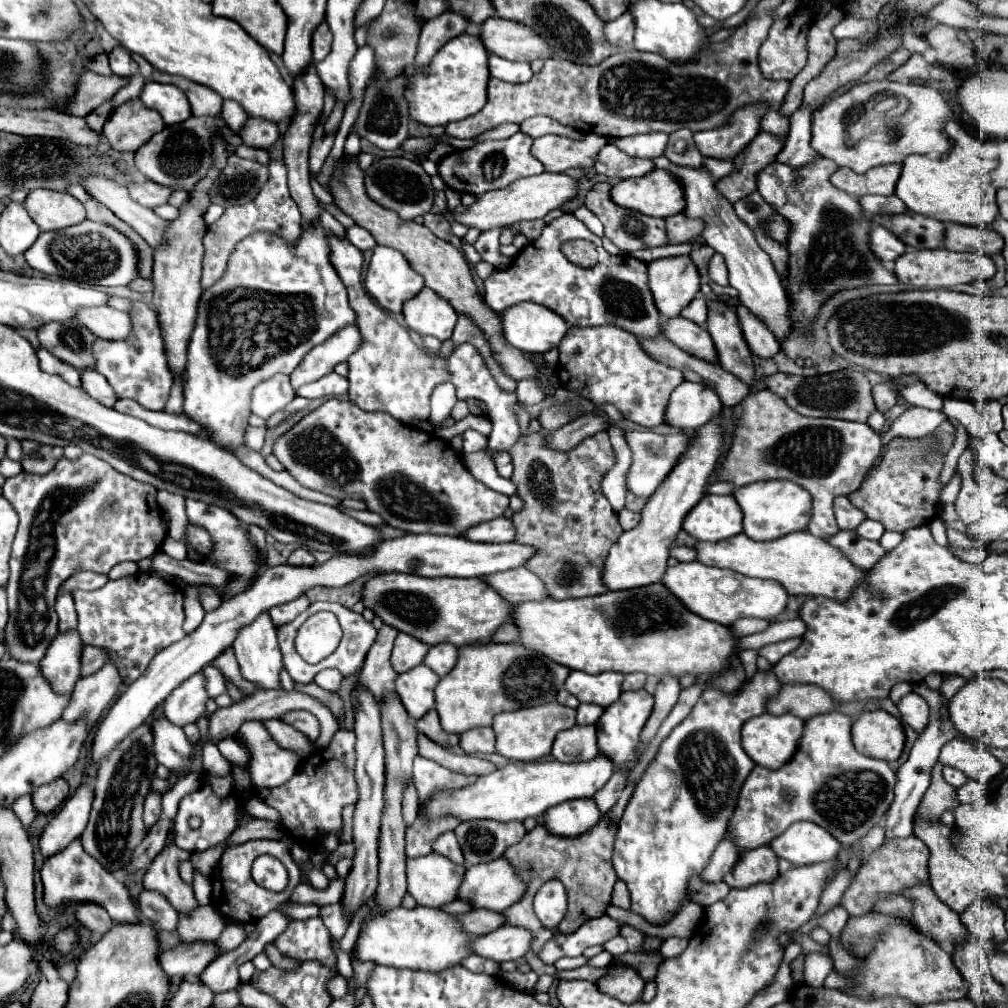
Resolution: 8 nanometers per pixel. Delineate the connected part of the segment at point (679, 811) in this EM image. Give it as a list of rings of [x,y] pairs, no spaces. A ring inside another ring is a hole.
[[[768,668],[768,670],[756,670],[754,678],[748,680],[748,682],[744,682],[744,684],[740,686],[740,690],[730,692],[730,696],[726,696],[724,692],[718,692],[718,688],[708,688],[708,690],[704,690],[702,696],[700,696],[700,700],[694,704],[692,712],[668,734],[668,738],[662,740],[656,758],[650,762],[650,766],[646,768],[646,772],[642,774],[642,778],[636,782],[634,792],[632,792],[632,798],[630,798],[628,806],[624,808],[624,814],[622,814],[620,824],[618,824],[616,842],[614,842],[612,866],[614,866],[614,872],[618,874],[618,878],[620,878],[620,880],[628,886],[628,890],[630,890],[630,896],[632,896],[632,910],[638,912],[638,914],[642,914],[650,924],[658,924],[658,926],[660,926],[660,924],[666,924],[666,922],[672,920],[672,916],[674,916],[674,914],[680,910],[680,906],[684,904],[684,892],[686,892],[686,886],[688,886],[688,878],[690,878],[690,876],[698,876],[698,874],[702,872],[702,868],[706,866],[706,860],[710,858],[710,854],[714,852],[714,848],[718,846],[718,842],[724,838],[726,822],[728,822],[730,814],[734,812],[738,792],[740,792],[744,780],[748,778],[748,774],[752,772],[752,768],[756,766],[756,764],[752,762],[752,758],[744,752],[742,744],[740,744],[740,728],[742,728],[742,724],[744,724],[748,718],[764,714],[764,712],[766,712],[766,704],[768,704],[772,698],[778,696],[780,688],[782,688],[782,684],[778,682],[778,678],[776,678],[776,674],[772,672],[772,668]]]

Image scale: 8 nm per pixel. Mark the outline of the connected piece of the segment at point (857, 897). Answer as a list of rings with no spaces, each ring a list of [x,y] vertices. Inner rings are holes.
[[[910,836],[906,840],[890,840],[890,844],[882,844],[868,862],[864,862],[852,880],[852,884],[846,888],[840,906],[846,908],[846,912],[852,914],[868,914],[872,912],[872,904],[878,898],[890,896],[890,894],[902,894],[904,888],[916,886],[922,882],[928,882],[928,848],[918,836]]]

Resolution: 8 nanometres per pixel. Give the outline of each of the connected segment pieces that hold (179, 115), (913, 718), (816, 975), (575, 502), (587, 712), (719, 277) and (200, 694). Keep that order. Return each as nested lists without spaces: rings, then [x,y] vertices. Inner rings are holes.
[[[146,82],[140,100],[148,106],[160,112],[162,120],[170,124],[178,124],[192,116],[190,104],[180,88],[174,84],[158,84],[158,82]]]
[[[910,692],[896,706],[902,714],[902,720],[906,724],[910,724],[918,734],[926,728],[926,724],[928,724],[928,704],[922,696],[918,696],[916,692]]]
[[[810,952],[804,958],[804,980],[812,986],[822,986],[824,978],[832,972],[832,958],[824,952]]]
[[[516,406],[514,412],[518,412],[522,434],[510,448],[514,464],[510,480],[516,486],[516,496],[524,502],[524,508],[512,516],[516,528],[514,542],[538,548],[538,556],[532,556],[526,568],[542,580],[548,596],[554,600],[604,594],[604,562],[610,546],[624,532],[618,524],[618,513],[612,510],[601,489],[603,476],[615,463],[608,433],[598,432],[570,452],[554,452],[544,448],[542,432],[530,432],[526,410]]]
[[[580,704],[578,706],[578,716],[576,716],[576,724],[596,724],[598,718],[602,716],[604,708],[598,708],[596,704]]]
[[[714,254],[710,264],[708,264],[708,276],[710,280],[714,280],[716,284],[720,286],[728,286],[728,268],[726,268],[726,262],[722,260],[722,254]]]
[[[198,672],[198,674],[190,676],[188,680],[184,680],[178,688],[174,688],[174,692],[170,692],[170,696],[166,696],[164,714],[176,726],[186,726],[190,722],[196,722],[198,716],[202,716],[206,712],[204,704],[208,700],[208,694],[204,690],[202,678],[204,676]]]

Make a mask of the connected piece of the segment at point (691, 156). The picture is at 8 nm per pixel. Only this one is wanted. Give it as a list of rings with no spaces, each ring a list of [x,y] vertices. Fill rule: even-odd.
[[[678,130],[678,132],[670,134],[666,150],[664,150],[664,156],[672,164],[682,164],[686,168],[702,166],[702,154],[698,152],[690,130]]]

